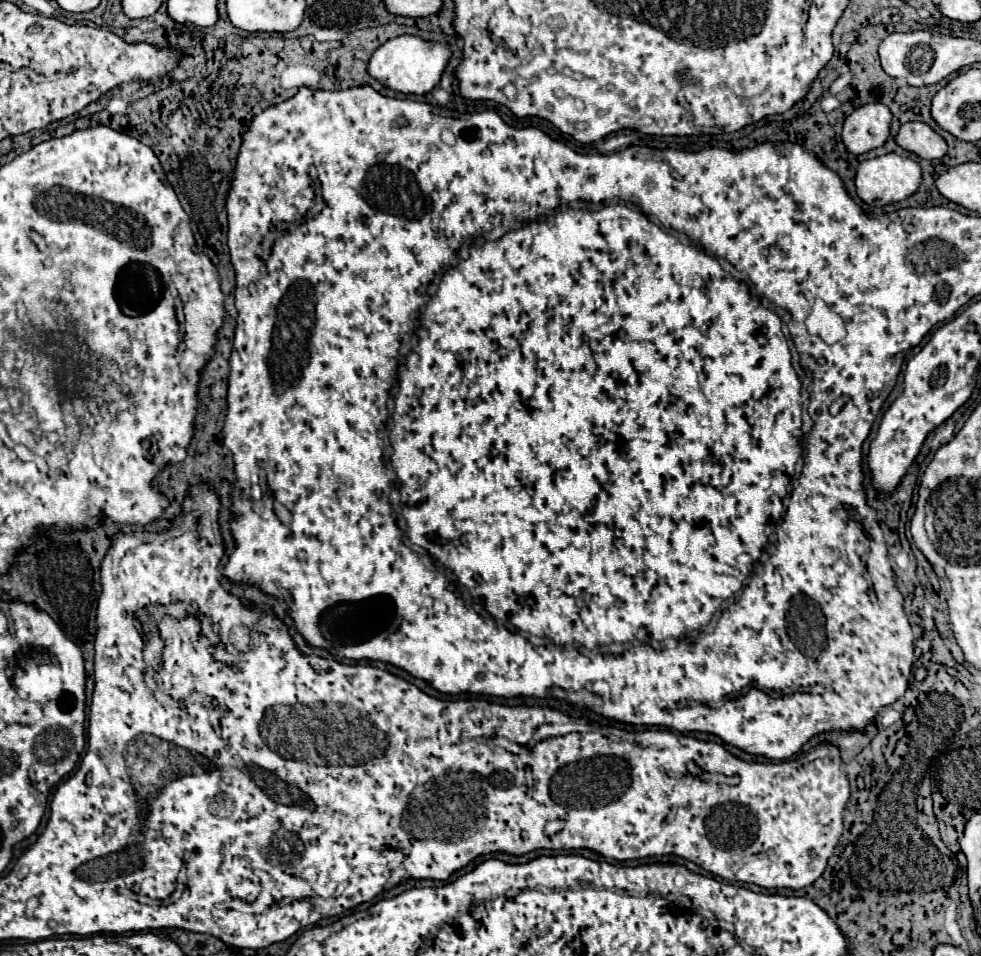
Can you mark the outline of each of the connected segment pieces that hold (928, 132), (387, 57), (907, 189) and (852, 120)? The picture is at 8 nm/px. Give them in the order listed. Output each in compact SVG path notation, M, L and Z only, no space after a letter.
M925 122L903 124L895 140L901 148L927 160L937 160L947 154L947 142Z
M403 34L387 40L373 52L369 62L369 74L391 90L397 90L403 94L427 94L439 84L449 60L451 60L449 44Z
M885 154L873 160L863 160L857 168L855 174L855 186L857 186L857 196L867 202L867 204L893 204L909 198L911 194L917 192L921 184L921 166L899 154Z
M881 102L857 108L843 124L843 144L853 154L883 146L891 134L891 118L891 110Z

